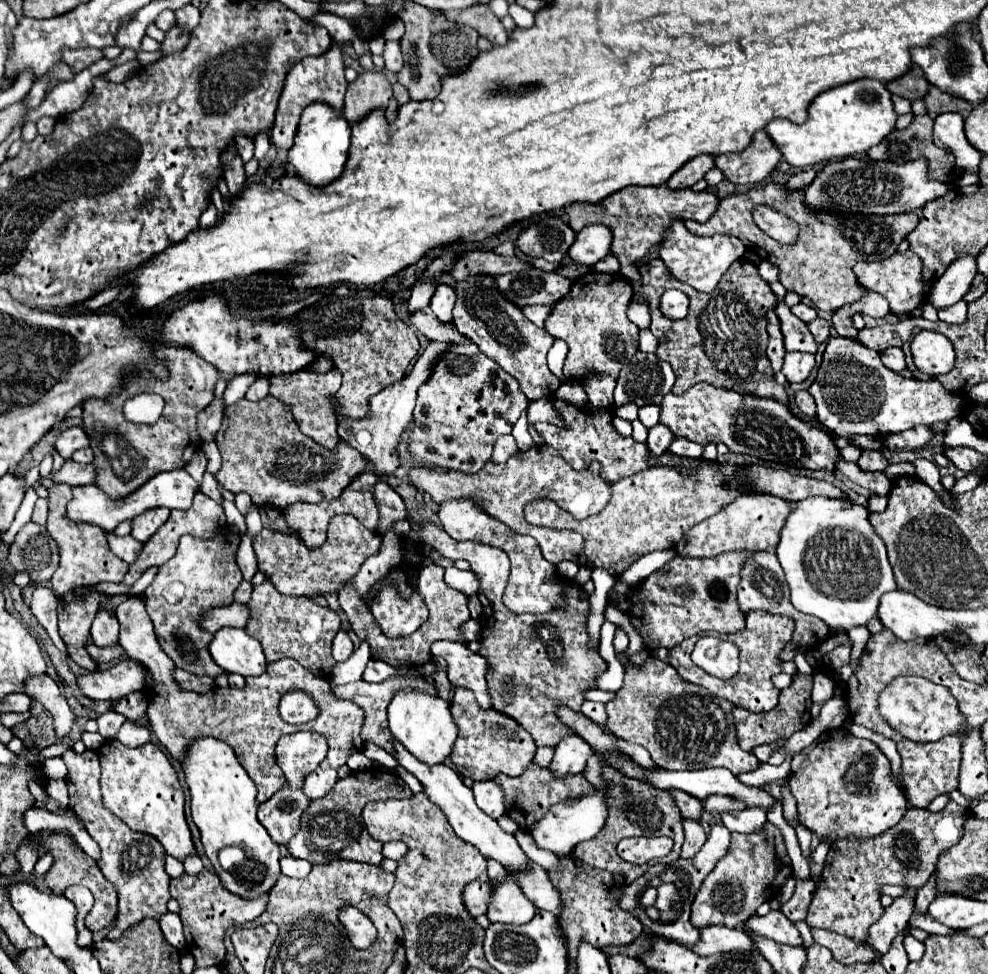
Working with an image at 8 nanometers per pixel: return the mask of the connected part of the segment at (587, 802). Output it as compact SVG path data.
M593 753L587 761L587 767L585 767L585 777L589 779L589 783L593 783L597 787L595 793L591 795L583 795L579 799L567 799L563 803L557 803L549 809L549 813L545 813L545 817L541 821L535 823L535 827L531 829L531 837L535 841L537 847L545 849L545 851L551 851L555 855L569 855L573 851L573 847L581 841L587 841L591 837L595 837L603 825L605 825L605 817L607 817L607 807L605 807L605 781L601 777L601 769L607 767L609 763Z

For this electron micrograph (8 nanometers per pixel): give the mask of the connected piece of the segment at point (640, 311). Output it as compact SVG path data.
M645 299L631 301L631 305L627 307L627 317L629 317L639 329L647 329L649 323L651 323L651 317L649 317L649 303L647 303Z

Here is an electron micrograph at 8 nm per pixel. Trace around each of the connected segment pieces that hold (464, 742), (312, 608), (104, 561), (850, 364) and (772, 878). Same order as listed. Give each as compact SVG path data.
M455 689L451 713L455 725L459 727L451 759L461 777L471 777L473 781L487 781L493 779L497 773L517 777L525 771L527 763L535 755L537 745L533 737L529 737L529 733L521 729L517 721L513 721L513 717L505 717L505 713L497 713L495 709L481 709L473 697L473 691L469 689Z
M265 579L261 585L253 585L253 595L247 607L251 611L251 617L245 625L245 631L249 631L251 637L263 645L267 663L291 657L311 673L329 677L331 667L335 665L331 657L331 641L341 625L341 619L335 611L323 609L307 597L285 597L273 589L273 583L269 579Z
M51 485L49 487L49 517L47 517L47 529L49 535L57 541L59 551L61 551L61 563L51 577L51 587L57 595L65 595L67 591L73 591L75 587L81 585L95 585L101 581L111 581L111 583L121 583L123 575L127 573L125 561L115 557L111 549L107 547L105 531L97 525L89 523L75 523L67 519L65 515L65 505L59 505L59 501L69 501L71 499L71 487L69 485Z
M843 337L829 339L827 349L823 353L823 363L817 371L815 383L809 387L809 393L815 397L817 403L817 421L829 427L839 437L849 435L881 437L889 433L907 431L917 425L933 425L937 421L949 421L963 413L961 397L947 391L937 379L919 381L915 377L903 377L901 373L891 371L889 367L883 365L879 351L865 347L857 339L843 339Z
M767 823L761 833L741 835L733 833L729 853L715 865L715 869L701 883L699 893L691 905L691 925L703 929L705 925L741 927L763 901L777 895L779 887L791 877L791 859L785 851L781 831Z

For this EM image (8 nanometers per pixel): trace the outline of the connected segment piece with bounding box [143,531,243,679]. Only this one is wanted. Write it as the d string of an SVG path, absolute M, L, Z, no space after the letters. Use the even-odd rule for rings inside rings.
M231 531L207 541L183 535L175 557L159 567L157 577L143 593L145 607L155 625L161 649L175 661L177 667L193 675L209 675L213 679L223 675L223 669L215 665L207 651L207 645L213 639L213 635L203 631L197 625L197 619L205 609L233 603L233 591L243 581L243 575L235 563L237 547L239 537Z

